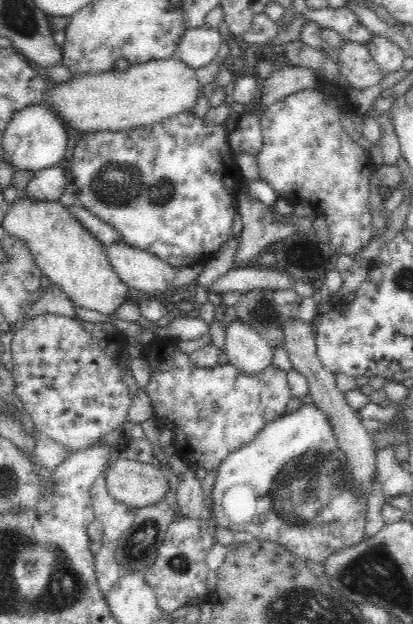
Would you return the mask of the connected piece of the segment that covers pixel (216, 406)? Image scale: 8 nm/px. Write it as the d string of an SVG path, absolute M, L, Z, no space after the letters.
M157 337L146 346L143 357L150 367L150 380L145 391L150 397L158 426L173 432L175 454L195 470L201 467L206 469L206 472L217 470L228 454L252 442L268 422L276 420L283 414L288 401L292 398L286 380L287 372L280 370L274 363L260 374L252 375L244 374L230 363L198 368L192 365L190 355L176 347L177 342L179 341Z

